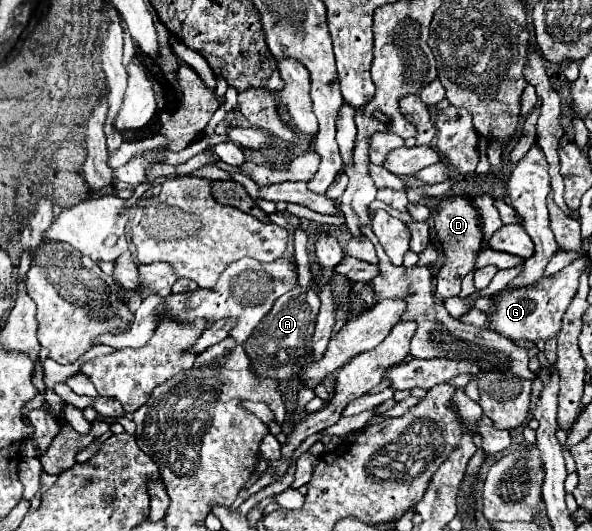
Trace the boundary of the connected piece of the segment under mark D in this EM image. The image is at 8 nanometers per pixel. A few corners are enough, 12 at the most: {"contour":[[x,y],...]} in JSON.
{"contour":[[467,197],[439,201],[435,237],[445,263],[435,297],[461,291],[475,271],[483,223]]}

